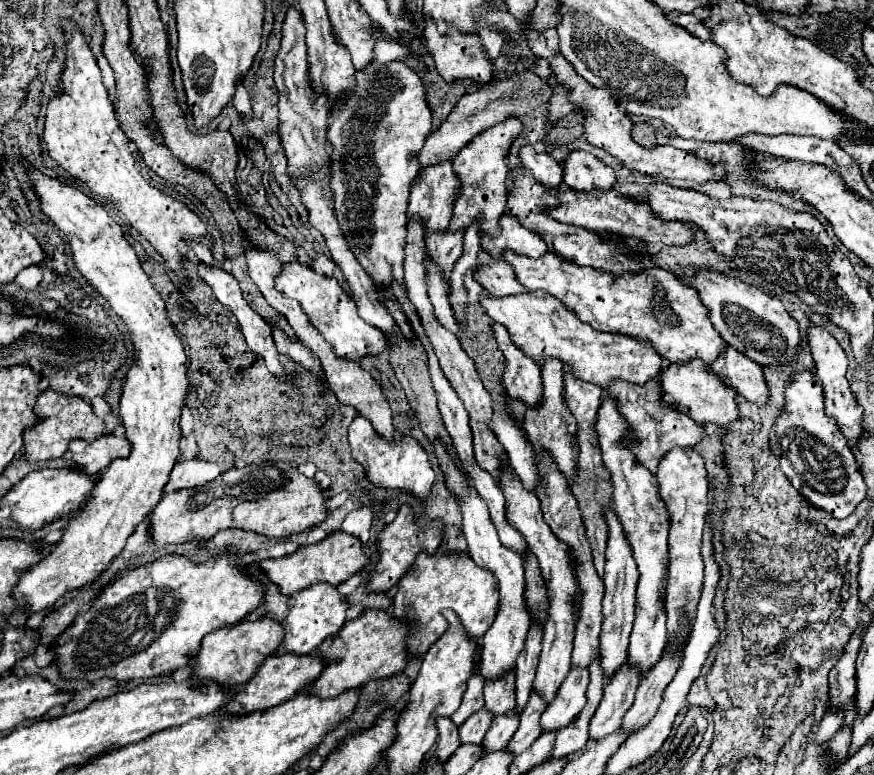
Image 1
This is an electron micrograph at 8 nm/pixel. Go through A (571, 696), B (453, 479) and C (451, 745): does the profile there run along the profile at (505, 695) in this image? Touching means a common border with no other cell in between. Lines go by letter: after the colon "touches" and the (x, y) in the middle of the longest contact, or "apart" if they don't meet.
A: apart
B: touches (500, 677)
C: apart

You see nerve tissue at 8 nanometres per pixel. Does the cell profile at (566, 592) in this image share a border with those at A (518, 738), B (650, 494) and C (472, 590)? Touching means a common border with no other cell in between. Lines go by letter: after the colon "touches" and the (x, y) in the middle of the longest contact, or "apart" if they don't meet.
A: touches (540, 695)
B: apart
C: apart

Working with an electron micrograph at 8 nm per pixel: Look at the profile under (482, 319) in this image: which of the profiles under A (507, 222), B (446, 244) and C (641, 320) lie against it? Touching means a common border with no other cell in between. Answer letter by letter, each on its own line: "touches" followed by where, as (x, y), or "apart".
A: touches (484, 249)
B: touches (457, 259)
C: touches (478, 280)

